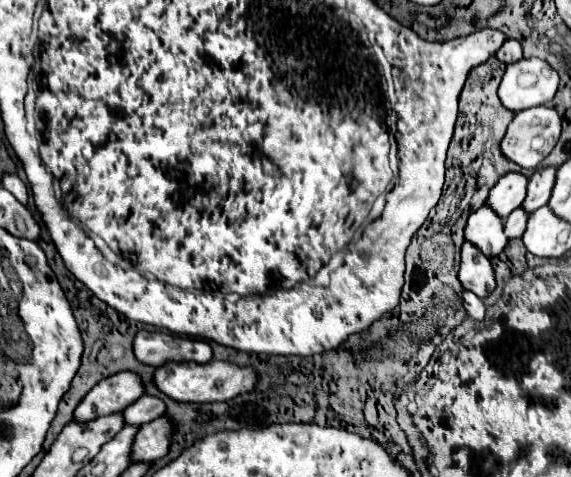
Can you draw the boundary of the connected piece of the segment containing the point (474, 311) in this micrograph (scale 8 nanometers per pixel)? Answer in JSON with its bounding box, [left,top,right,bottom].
[463,290,485,320]

